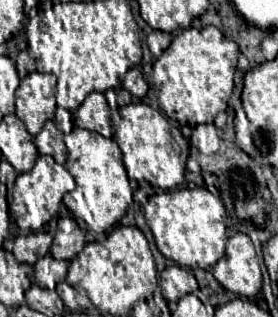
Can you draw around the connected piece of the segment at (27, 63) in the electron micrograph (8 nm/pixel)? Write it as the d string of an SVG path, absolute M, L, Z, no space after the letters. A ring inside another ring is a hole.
M19 52L19 56L17 56L17 72L19 72L21 78L35 72L35 60L27 52Z

